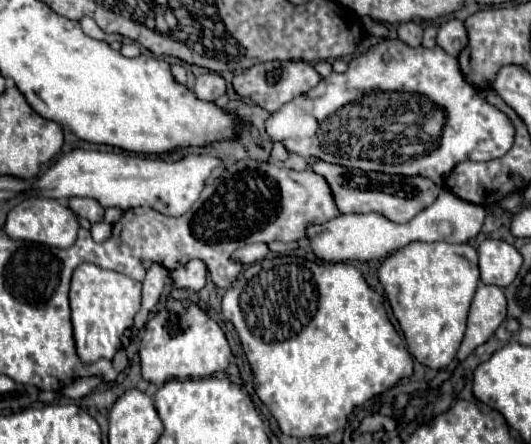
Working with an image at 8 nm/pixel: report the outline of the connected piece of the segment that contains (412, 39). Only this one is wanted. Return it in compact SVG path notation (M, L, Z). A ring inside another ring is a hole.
M409 21L409 23L401 23L397 29L397 35L403 43L411 45L411 47L419 47L421 45L421 37L423 37L423 29L421 25Z

